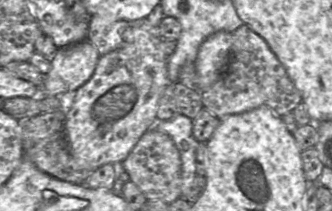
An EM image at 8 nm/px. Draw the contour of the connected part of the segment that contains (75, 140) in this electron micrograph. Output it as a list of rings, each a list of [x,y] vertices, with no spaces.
[[[146,18],[132,28],[132,41],[101,56],[92,77],[75,94],[74,102],[65,115],[65,133],[70,152],[79,165],[93,172],[104,164],[120,165],[142,135],[157,119],[160,97],[169,85],[168,56],[162,49],[158,27],[149,25]]]

